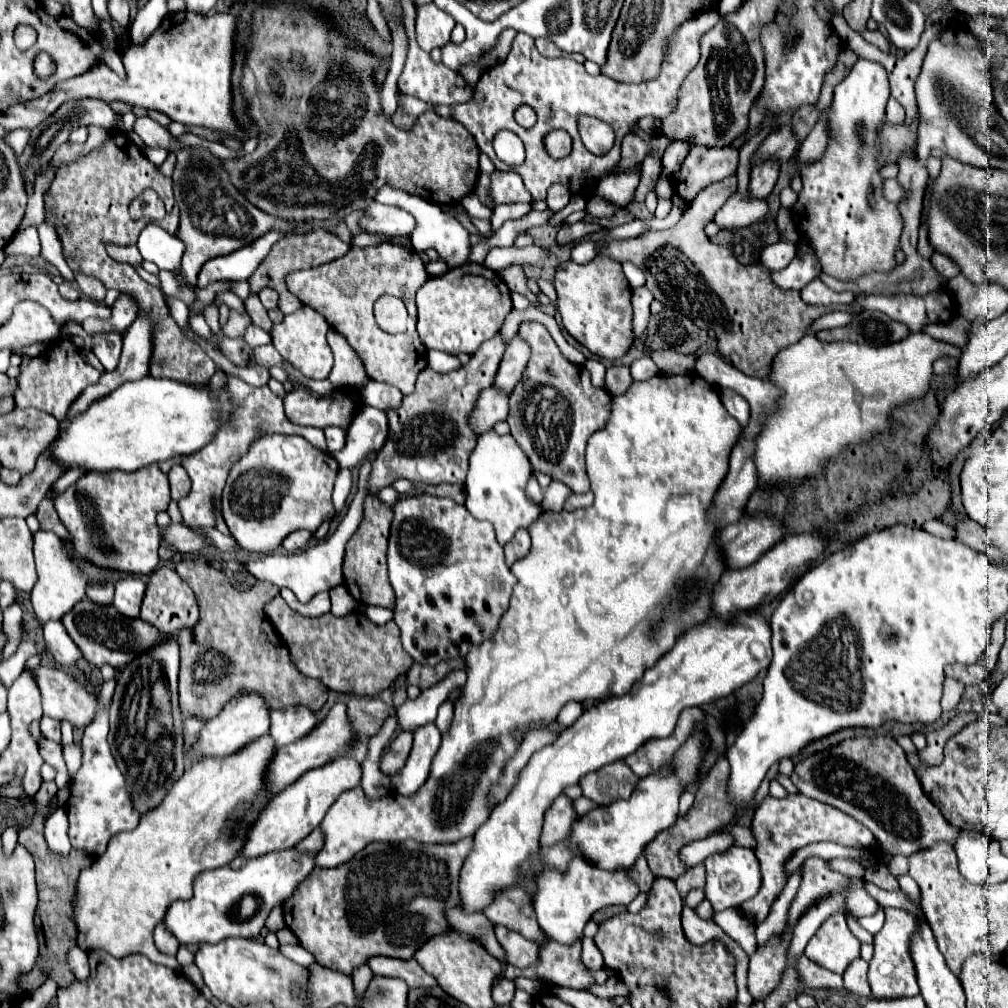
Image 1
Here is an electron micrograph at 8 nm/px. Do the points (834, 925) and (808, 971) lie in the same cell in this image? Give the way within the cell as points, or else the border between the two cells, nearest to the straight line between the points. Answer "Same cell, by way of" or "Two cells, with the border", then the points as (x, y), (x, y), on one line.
Two cells, with the border (803, 954), (809, 960), (815, 962), (815, 964), (819, 964), (819, 966), (831, 972), (842, 975)

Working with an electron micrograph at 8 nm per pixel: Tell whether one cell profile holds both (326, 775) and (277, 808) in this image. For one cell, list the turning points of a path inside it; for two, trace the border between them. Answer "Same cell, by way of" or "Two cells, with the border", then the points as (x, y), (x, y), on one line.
Same cell, by way of (299, 791)

